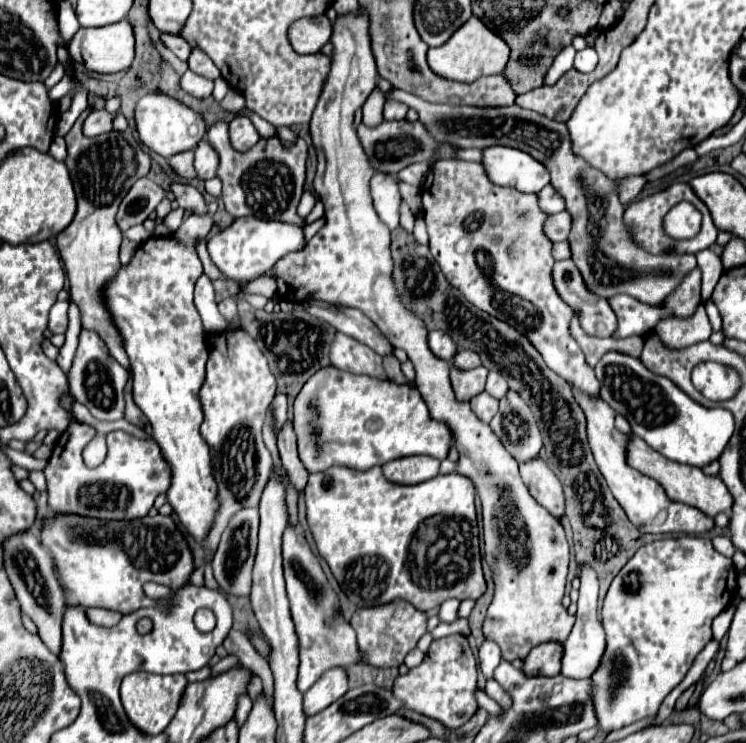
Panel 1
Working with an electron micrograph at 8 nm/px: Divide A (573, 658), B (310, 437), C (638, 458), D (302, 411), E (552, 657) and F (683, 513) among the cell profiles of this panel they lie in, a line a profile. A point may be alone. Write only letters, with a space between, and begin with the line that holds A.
A
B D
C
E
F

